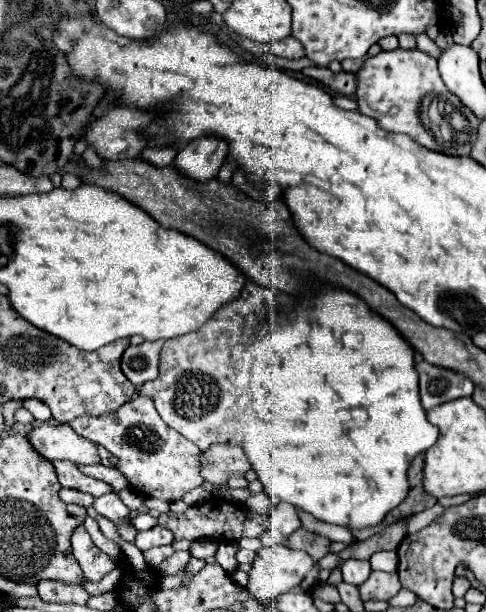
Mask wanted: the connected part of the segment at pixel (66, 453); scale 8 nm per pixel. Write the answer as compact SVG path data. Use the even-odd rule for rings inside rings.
M42 423L28 433L28 439L36 453L48 461L66 459L84 465L94 465L100 461L96 443L76 435L70 425Z

